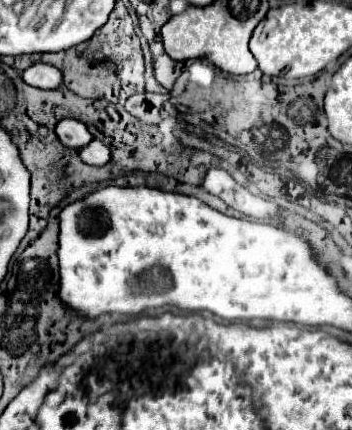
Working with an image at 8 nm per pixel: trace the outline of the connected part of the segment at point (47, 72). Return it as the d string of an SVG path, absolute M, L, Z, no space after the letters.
M35 63L23 71L23 81L39 89L57 89L61 85L61 71L47 63Z

